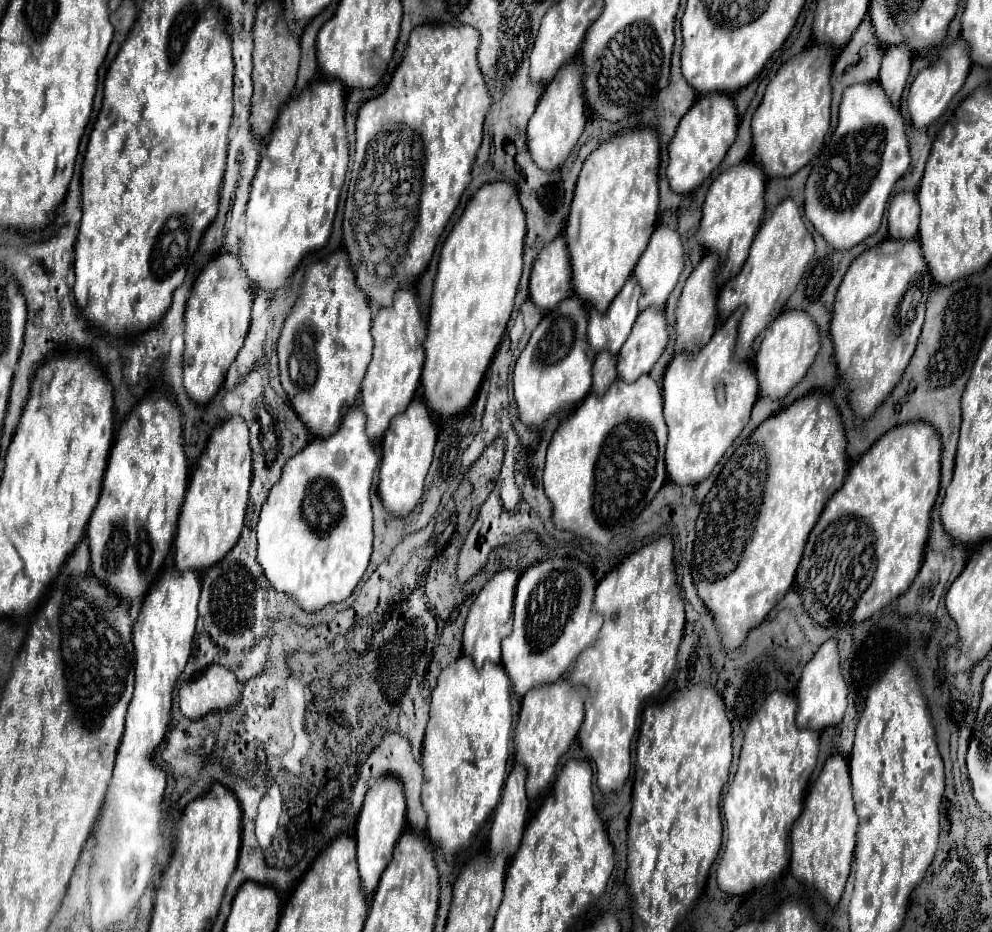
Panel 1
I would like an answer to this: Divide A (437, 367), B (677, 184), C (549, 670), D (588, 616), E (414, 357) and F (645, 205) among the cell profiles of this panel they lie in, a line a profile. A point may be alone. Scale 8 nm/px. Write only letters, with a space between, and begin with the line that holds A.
A
B
C D
E
F

